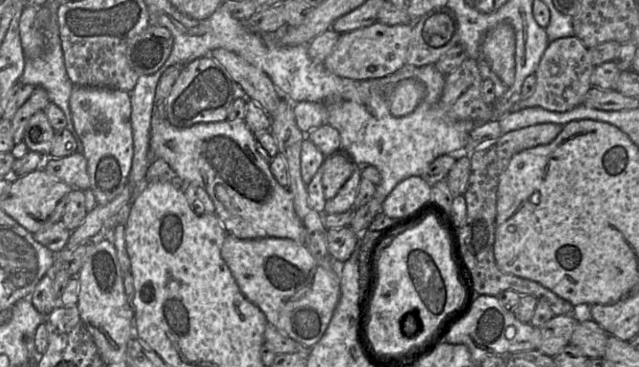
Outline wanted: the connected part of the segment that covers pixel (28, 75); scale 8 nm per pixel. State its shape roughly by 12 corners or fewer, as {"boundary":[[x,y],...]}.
{"boundary":[[51,17],[44,53],[26,58],[18,83],[42,87],[83,144],[70,111],[66,73],[57,23]]}

